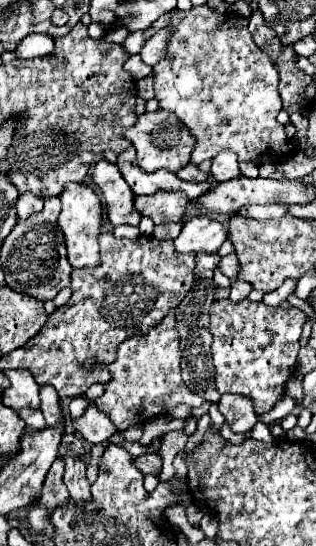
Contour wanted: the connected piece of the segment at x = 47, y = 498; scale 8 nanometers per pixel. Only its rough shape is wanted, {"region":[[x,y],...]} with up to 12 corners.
{"region":[[63,461],[51,465],[39,501],[51,513],[69,499]]}

